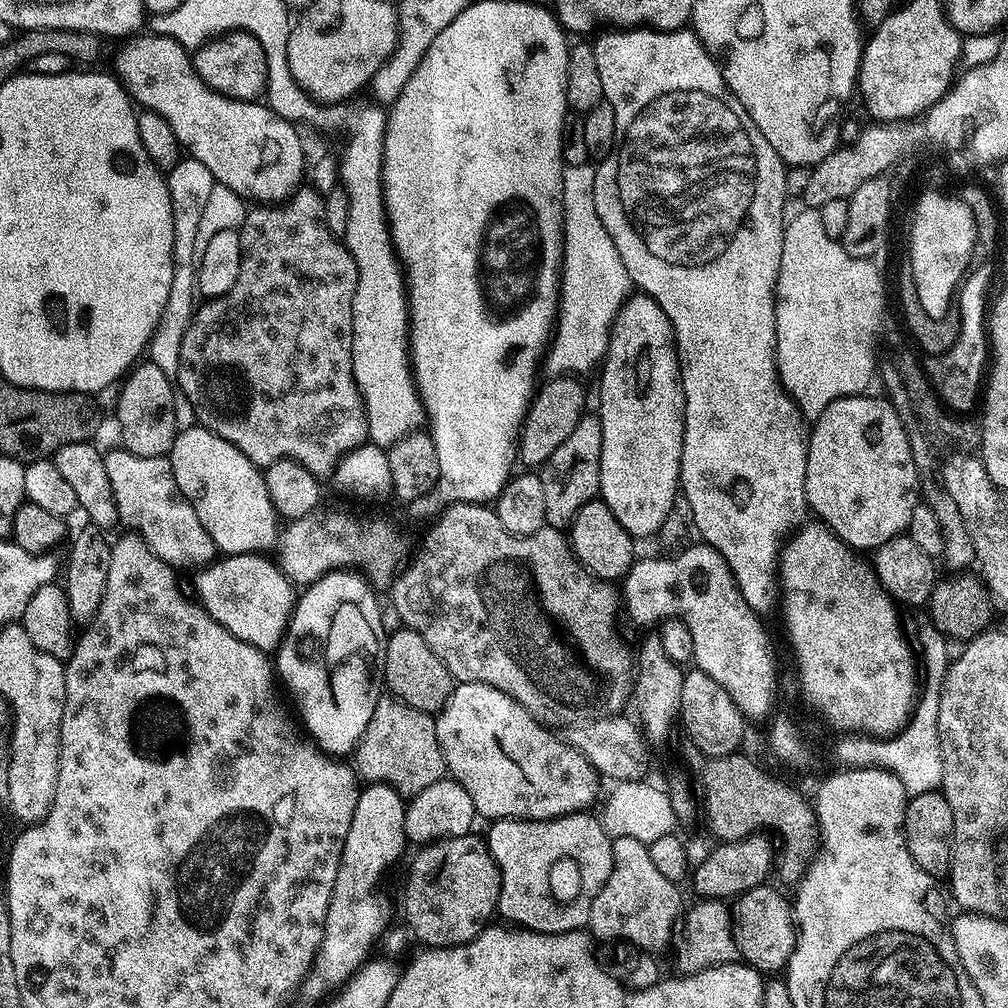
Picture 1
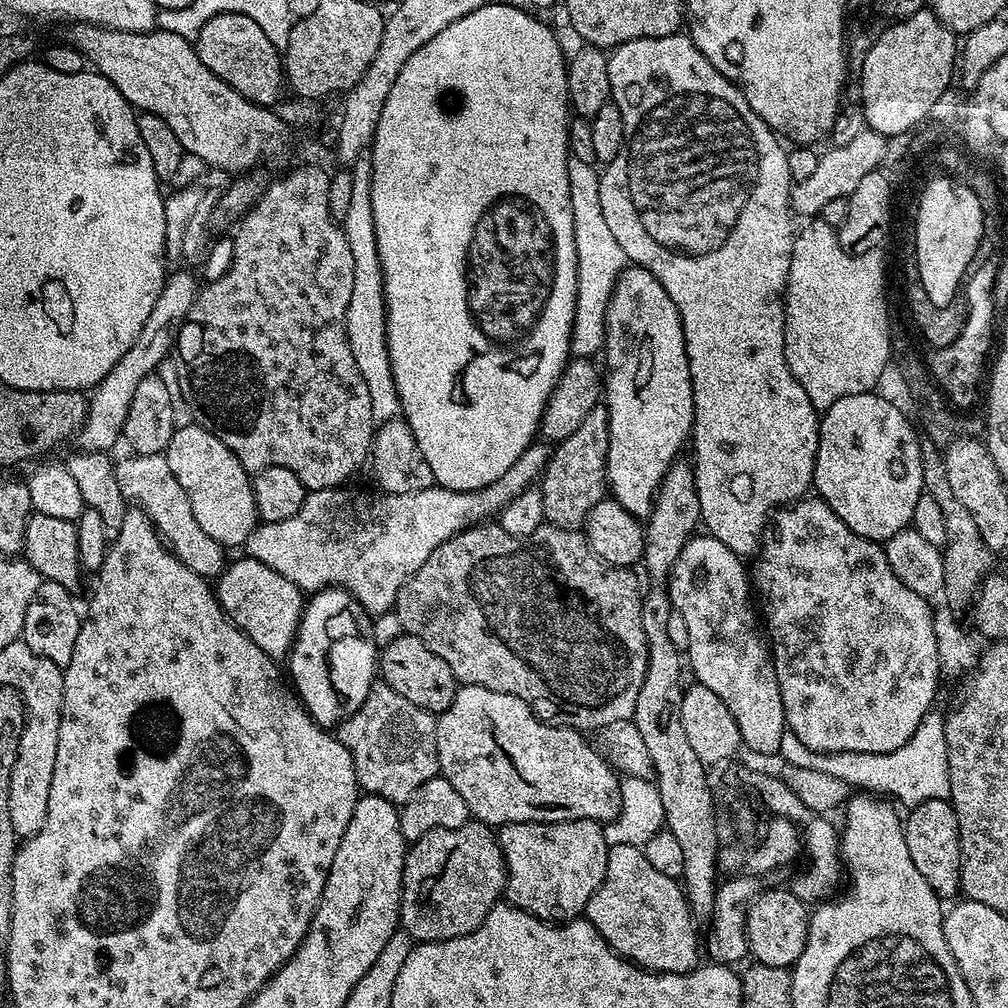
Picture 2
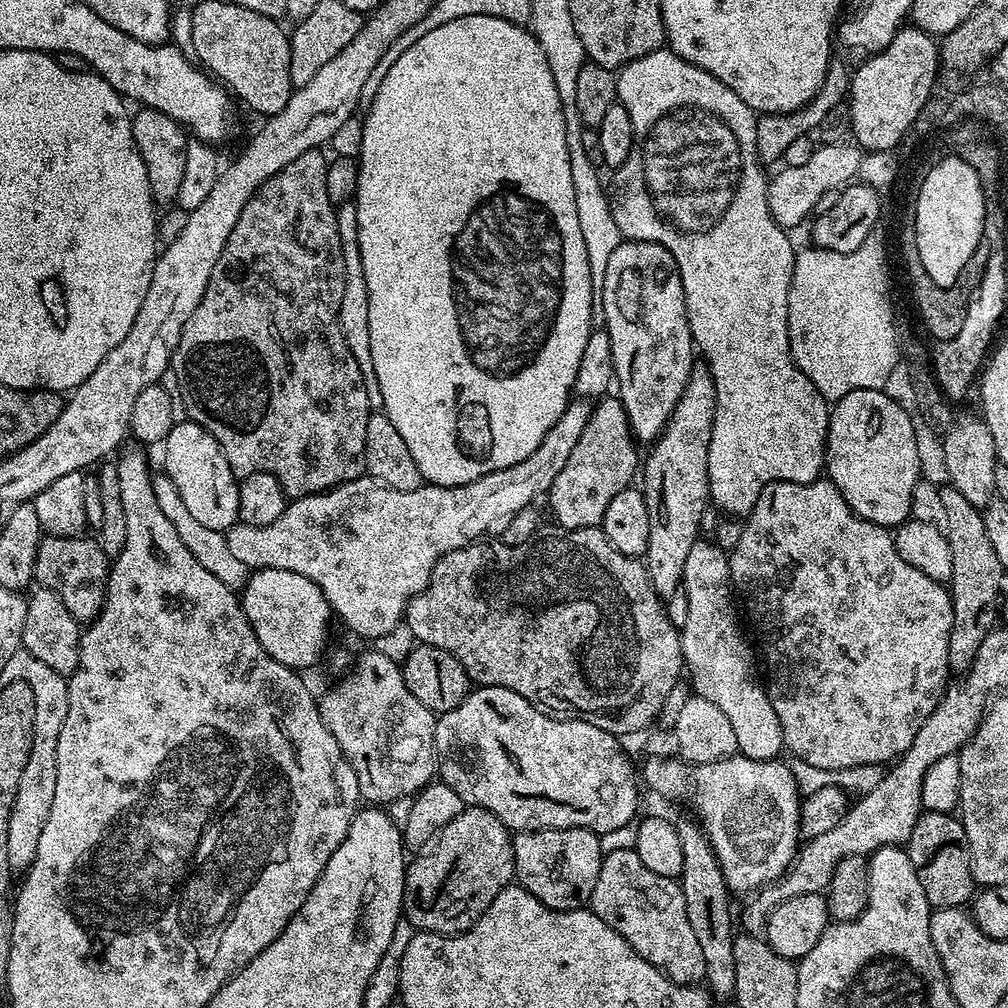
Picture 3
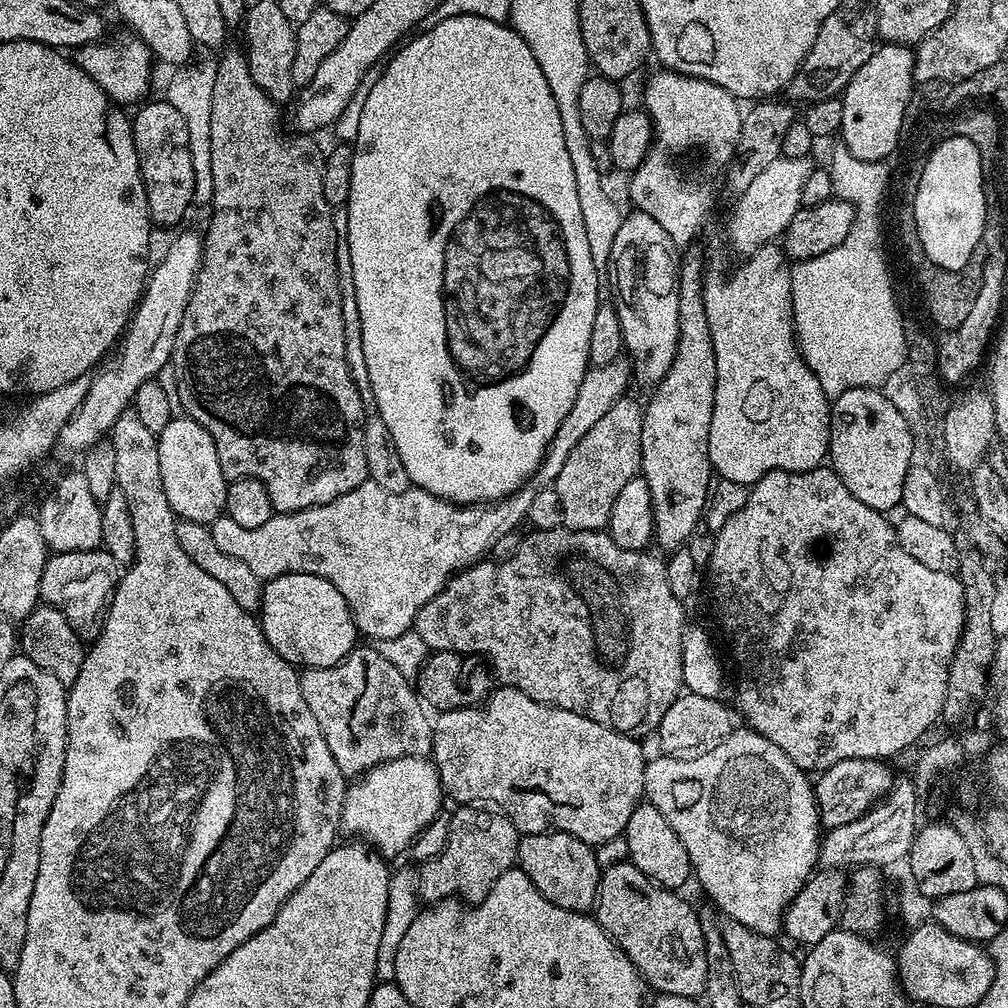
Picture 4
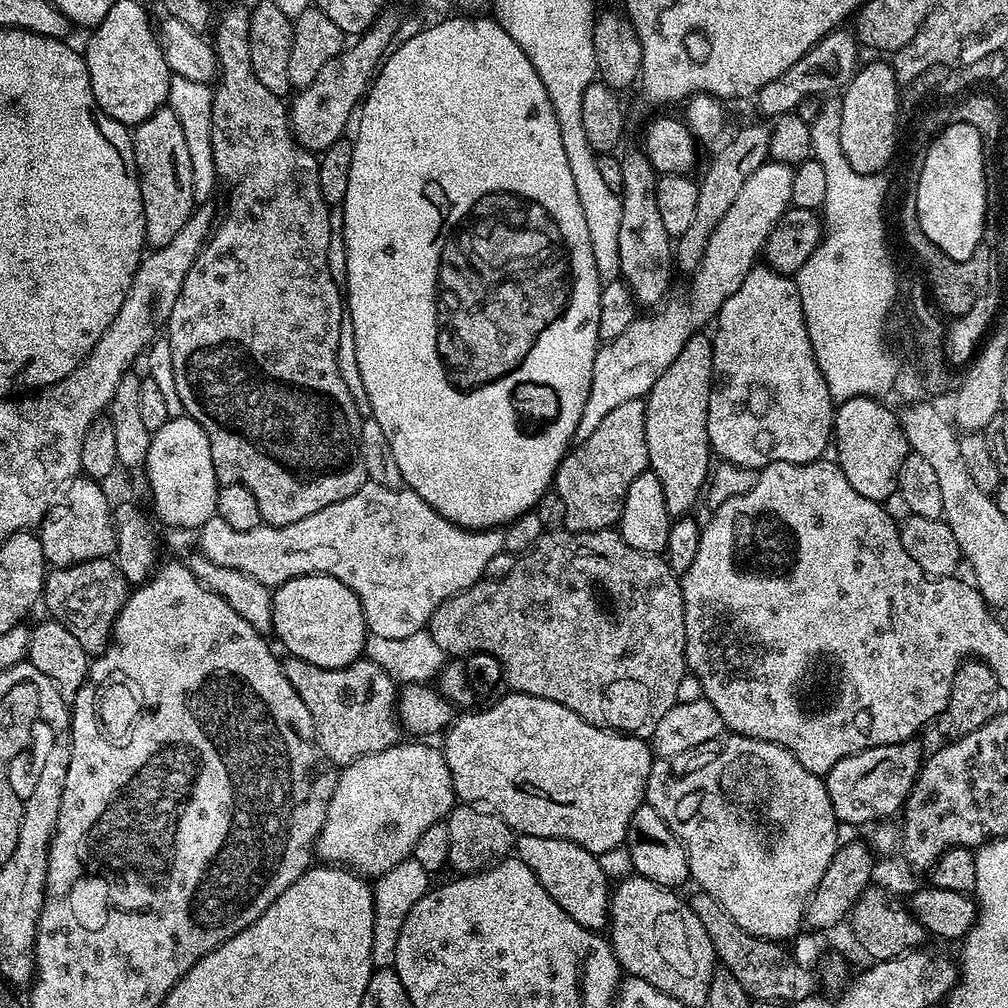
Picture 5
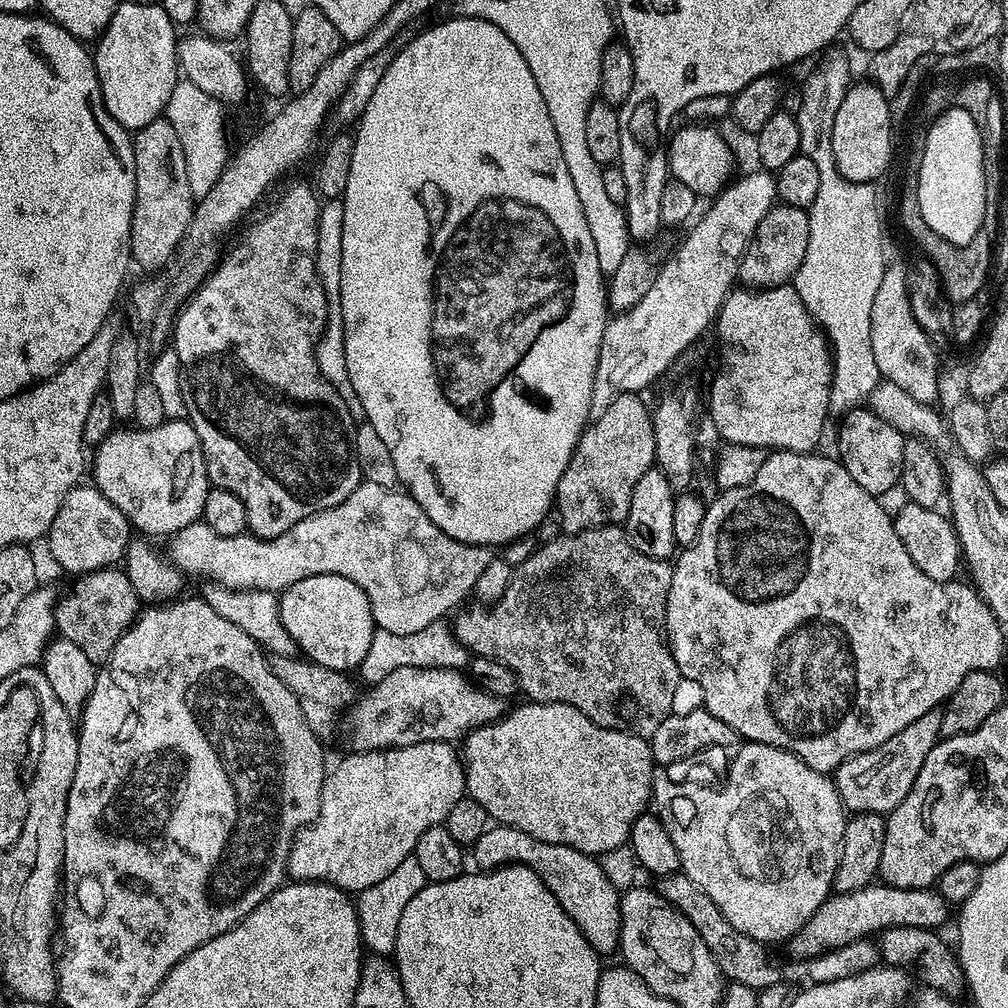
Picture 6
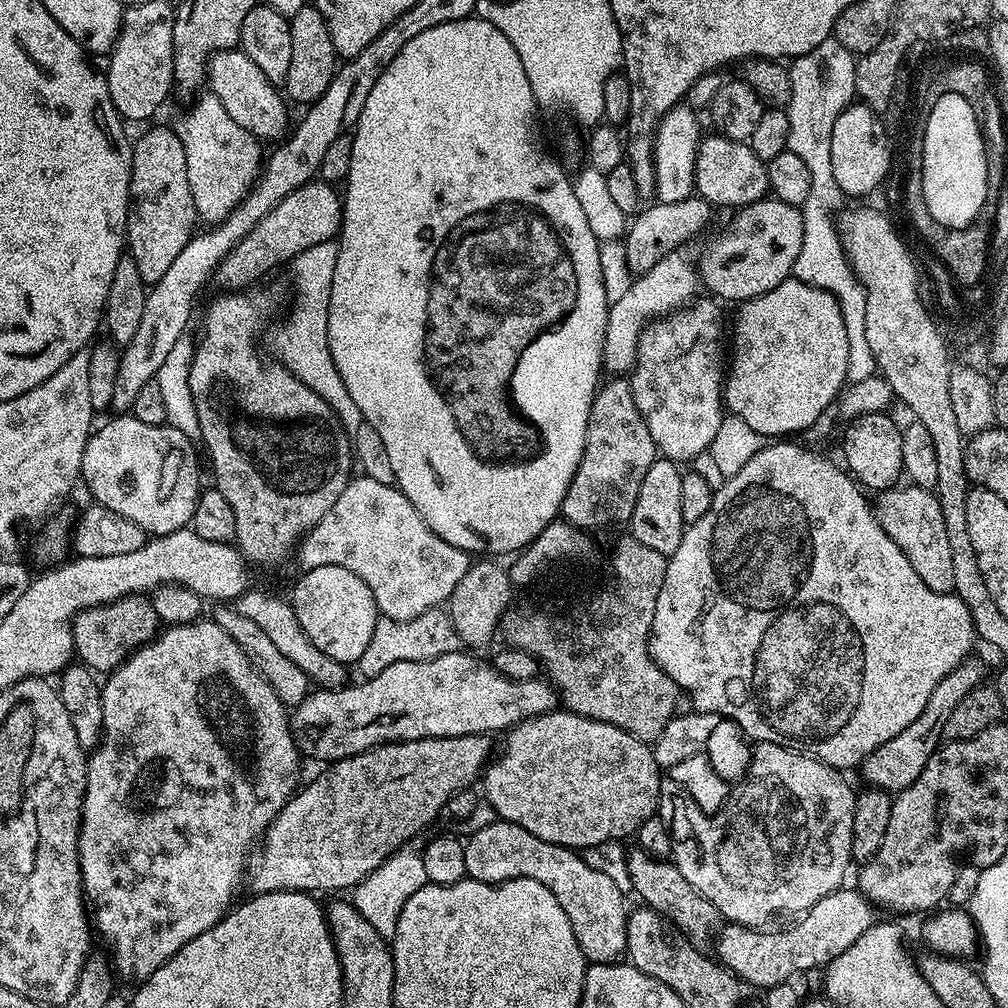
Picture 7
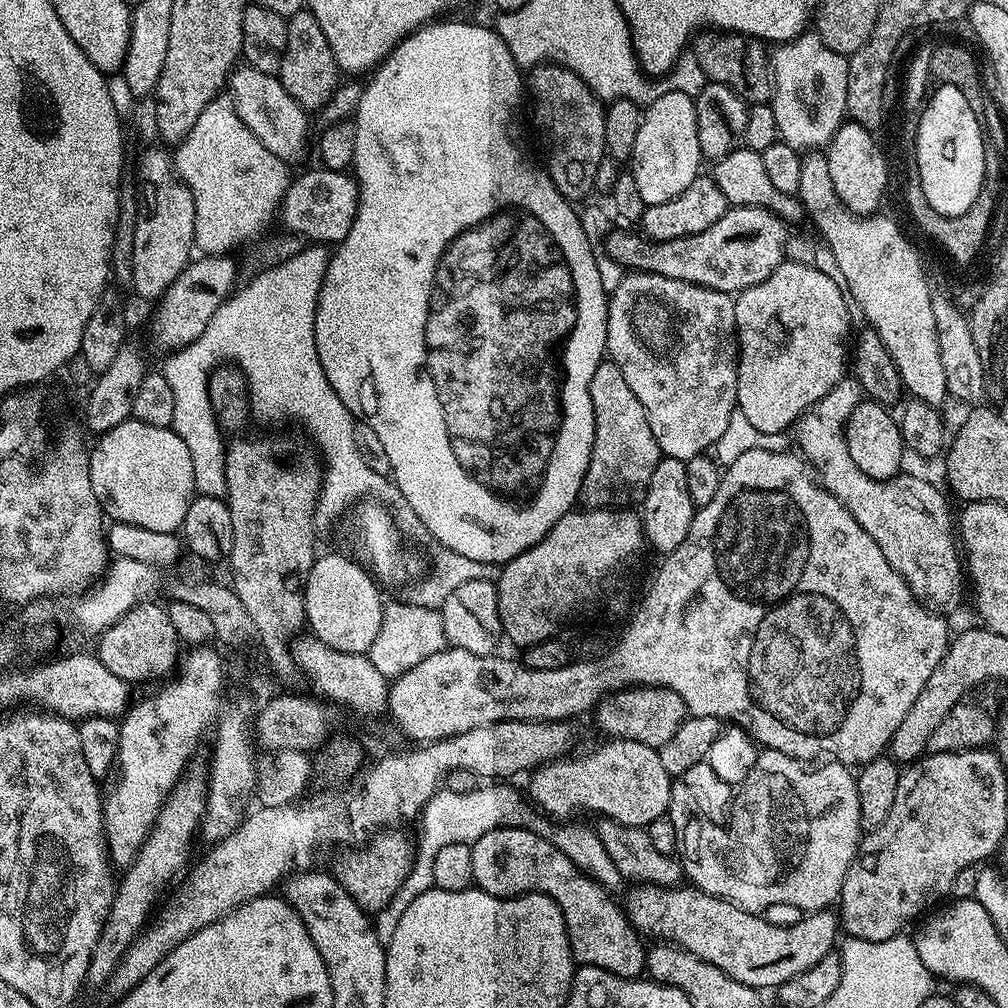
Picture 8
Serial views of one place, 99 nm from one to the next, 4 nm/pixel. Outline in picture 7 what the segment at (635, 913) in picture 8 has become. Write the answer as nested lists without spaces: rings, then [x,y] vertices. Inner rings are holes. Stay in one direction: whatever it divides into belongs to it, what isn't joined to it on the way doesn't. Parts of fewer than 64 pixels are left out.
[[[841,886],[835,892],[826,894],[826,898],[803,913],[797,919],[800,921],[785,932],[764,932],[768,930],[725,923],[714,944],[719,963],[745,985],[753,984],[761,990],[790,978],[790,974],[823,969],[831,960],[838,958],[842,950],[854,946],[854,942],[858,942],[858,938],[862,938],[862,934],[866,934],[866,930],[870,930],[878,920],[872,903],[855,887],[848,887]]]

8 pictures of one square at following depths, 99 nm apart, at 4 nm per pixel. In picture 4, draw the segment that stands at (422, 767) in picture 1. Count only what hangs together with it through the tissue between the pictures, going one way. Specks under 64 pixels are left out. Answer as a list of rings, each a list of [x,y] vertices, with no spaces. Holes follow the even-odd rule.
[[[357,646],[353,648],[351,654],[345,658],[345,660],[339,660],[334,666],[326,666],[325,668],[304,668],[303,671],[300,672],[300,685],[302,686],[302,698],[306,698],[306,706],[310,706],[310,714],[314,714],[314,718],[318,718],[318,726],[322,730],[322,734],[326,738],[326,746],[330,746],[330,754],[334,754],[334,762],[338,762],[338,770],[342,770],[342,774],[345,778],[360,778],[363,777],[365,772],[369,772],[371,768],[374,766],[378,766],[379,764],[385,764],[387,760],[393,760],[394,758],[402,758],[403,756],[422,756],[427,757],[429,753],[432,751],[432,730],[433,725],[430,723],[430,716],[428,720],[428,716],[424,711],[426,711],[425,705],[422,703],[421,697],[418,695],[417,689],[413,687],[413,685],[408,681],[405,677],[402,676],[398,672],[397,667],[393,665],[393,663],[388,662],[386,658],[382,656],[373,646]]]

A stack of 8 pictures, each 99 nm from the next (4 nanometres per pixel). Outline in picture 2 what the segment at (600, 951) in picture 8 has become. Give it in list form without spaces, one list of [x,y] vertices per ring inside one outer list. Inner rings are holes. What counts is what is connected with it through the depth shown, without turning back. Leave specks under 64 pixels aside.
[[[563,820],[553,824],[506,824],[499,829],[498,839],[508,868],[506,900],[509,904],[534,914],[539,920],[567,922],[585,915],[590,898],[602,886],[610,845],[604,837],[601,821]]]

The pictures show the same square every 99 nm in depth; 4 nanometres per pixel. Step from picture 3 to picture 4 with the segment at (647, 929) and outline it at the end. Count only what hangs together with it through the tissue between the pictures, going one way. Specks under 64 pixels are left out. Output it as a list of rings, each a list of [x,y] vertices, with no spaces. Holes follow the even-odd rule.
[[[630,862],[616,864],[612,868],[603,869],[600,877],[600,894],[594,905],[594,916],[608,931],[612,941],[627,954],[630,962],[634,962],[649,989],[657,988],[655,991],[665,996],[704,996],[706,942],[697,909],[692,909],[680,894],[673,889],[662,888],[659,884],[652,883],[650,878],[646,878],[646,874],[642,874],[642,870],[638,870]]]

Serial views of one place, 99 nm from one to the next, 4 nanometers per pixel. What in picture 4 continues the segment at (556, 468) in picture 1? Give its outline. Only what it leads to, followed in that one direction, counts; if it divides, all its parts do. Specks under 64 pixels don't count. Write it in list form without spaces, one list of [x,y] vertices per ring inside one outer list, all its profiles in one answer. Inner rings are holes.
[[[625,394],[602,414],[602,419],[588,431],[586,438],[570,450],[570,458],[566,458],[562,466],[562,474],[558,474],[554,491],[556,500],[560,503],[560,512],[564,515],[563,527],[571,528],[574,532],[598,532],[607,529],[610,514],[614,510],[614,502],[622,491],[622,486],[630,482],[640,472],[640,459],[642,458],[642,422],[644,410],[641,401],[631,400],[631,395]]]

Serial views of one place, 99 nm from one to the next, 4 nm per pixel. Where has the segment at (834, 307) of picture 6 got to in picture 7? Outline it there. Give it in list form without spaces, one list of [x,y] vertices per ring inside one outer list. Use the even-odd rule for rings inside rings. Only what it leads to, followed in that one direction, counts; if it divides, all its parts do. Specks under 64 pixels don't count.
[[[835,38],[823,40],[821,44],[814,46],[814,50],[795,57],[788,68],[792,97],[786,107],[790,122],[787,151],[798,154],[798,158],[802,158],[802,162],[806,162],[812,179],[810,195],[802,205],[802,250],[798,250],[798,262],[794,262],[792,276],[836,297],[848,339],[848,380],[854,383],[862,382],[862,378],[877,375],[878,369],[874,362],[874,354],[870,354],[870,342],[866,342],[866,294],[864,287],[860,285],[860,279],[854,274],[854,270],[846,258],[844,243],[840,241],[837,221],[835,219],[832,221],[832,211],[840,203],[845,203],[846,197],[841,192],[838,182],[834,182],[834,166],[830,166],[830,138],[834,134],[837,113],[842,113],[842,110],[847,108],[855,94],[856,62],[857,57],[850,50],[846,50],[846,46],[842,46],[842,42],[838,42]]]

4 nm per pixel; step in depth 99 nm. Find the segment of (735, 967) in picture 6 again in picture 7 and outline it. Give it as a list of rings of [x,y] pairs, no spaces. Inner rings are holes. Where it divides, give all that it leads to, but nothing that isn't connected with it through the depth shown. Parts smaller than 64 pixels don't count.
[[[639,846],[633,847],[628,853],[628,869],[632,892],[640,895],[647,907],[653,908],[659,916],[675,924],[699,952],[707,953],[713,947],[722,927],[720,911],[709,900],[702,898],[702,894],[698,894],[698,890],[694,890],[686,878],[682,878],[682,870],[678,870],[668,860],[647,856]]]

